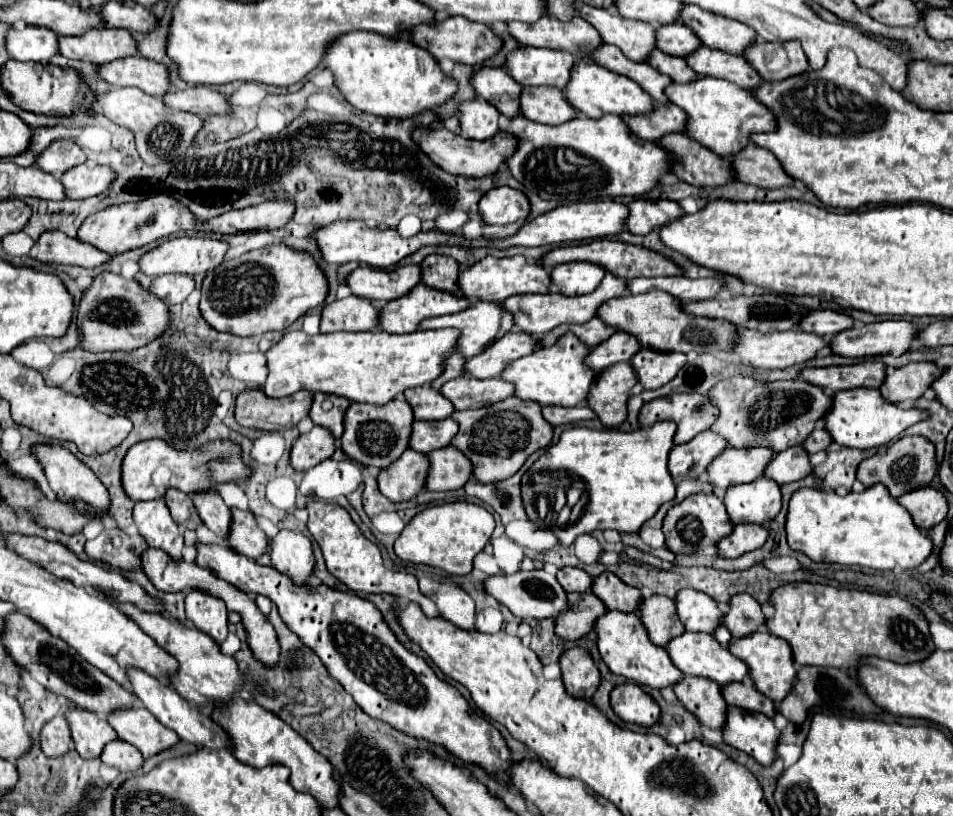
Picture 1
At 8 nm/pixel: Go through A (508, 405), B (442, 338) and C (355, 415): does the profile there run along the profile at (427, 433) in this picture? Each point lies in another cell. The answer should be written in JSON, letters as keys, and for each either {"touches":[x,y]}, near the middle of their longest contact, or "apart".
{"A":{"touches":[457,430]},"B":"apart","C":{"touches":[410,433]}}

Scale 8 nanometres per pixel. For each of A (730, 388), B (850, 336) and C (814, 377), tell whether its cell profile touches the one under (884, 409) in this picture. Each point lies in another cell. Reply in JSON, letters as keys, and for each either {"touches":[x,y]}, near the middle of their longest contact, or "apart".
{"A":{"touches":[827,410]},"B":"apart","C":{"touches":[855,387]}}

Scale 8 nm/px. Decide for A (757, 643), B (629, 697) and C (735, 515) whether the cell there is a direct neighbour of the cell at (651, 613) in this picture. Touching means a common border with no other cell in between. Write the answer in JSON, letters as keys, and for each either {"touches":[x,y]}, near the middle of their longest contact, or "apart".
{"A":"apart","B":"apart","C":"apart"}

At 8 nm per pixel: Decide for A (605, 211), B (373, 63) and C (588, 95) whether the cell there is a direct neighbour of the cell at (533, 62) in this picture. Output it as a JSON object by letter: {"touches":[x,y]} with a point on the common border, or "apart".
{"A":"apart","B":"apart","C":{"touches":[570,76]}}

